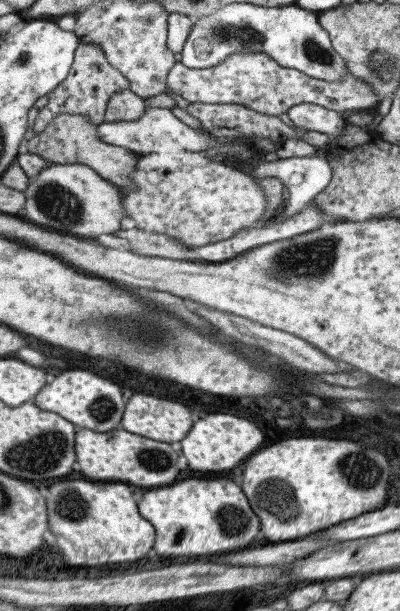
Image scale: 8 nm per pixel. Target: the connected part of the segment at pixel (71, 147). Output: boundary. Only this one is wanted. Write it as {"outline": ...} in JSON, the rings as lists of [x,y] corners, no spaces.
{"outline":[[[59,113],[38,134],[31,134],[23,144],[21,152],[32,153],[55,164],[81,163],[95,171],[102,179],[120,189],[132,188],[129,173],[135,168],[137,155],[119,146],[98,140],[96,125],[88,122],[85,115]]]}

